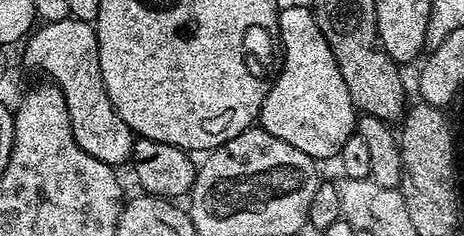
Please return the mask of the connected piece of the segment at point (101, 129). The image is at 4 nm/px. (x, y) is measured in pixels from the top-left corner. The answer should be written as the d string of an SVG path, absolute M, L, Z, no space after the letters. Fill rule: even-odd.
M70 16L66 20L43 23L39 28L33 29L23 43L24 58L41 66L62 92L70 112L74 140L78 140L82 152L94 156L94 160L102 160L113 168L120 168L123 162L125 165L132 156L134 135L126 120L118 116L114 104L110 104L110 96L106 96L95 25Z

